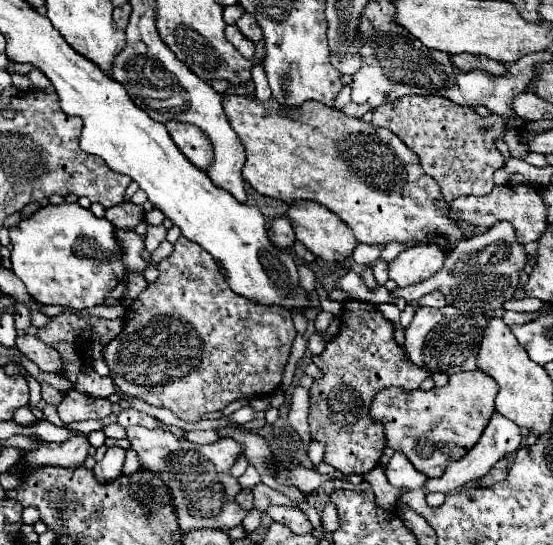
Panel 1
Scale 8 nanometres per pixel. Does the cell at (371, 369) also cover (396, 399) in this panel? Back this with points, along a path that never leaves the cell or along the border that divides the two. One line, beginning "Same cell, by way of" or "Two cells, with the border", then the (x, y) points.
Two cells, with the border (387, 446), (383, 423), (372, 418), (370, 414), (372, 400), (383, 389), (400, 387), (402, 390), (409, 392), (420, 388)

